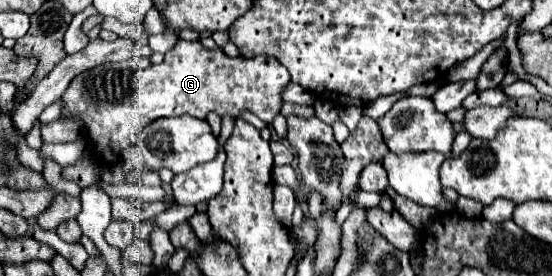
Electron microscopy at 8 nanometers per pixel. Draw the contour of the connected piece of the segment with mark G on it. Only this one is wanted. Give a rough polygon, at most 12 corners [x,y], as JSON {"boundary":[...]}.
{"boundary":[[179,38],[161,64],[79,74],[61,100],[115,164],[157,118],[251,110],[287,68]]}

